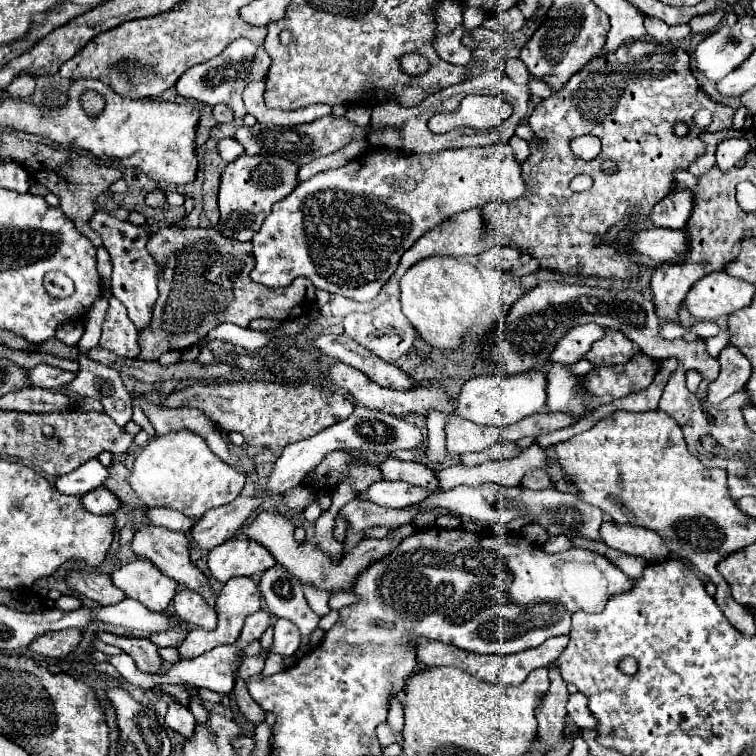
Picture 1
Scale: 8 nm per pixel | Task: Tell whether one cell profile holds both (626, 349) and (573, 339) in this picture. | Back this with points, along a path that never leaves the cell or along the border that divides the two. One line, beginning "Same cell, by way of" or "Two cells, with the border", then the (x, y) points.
Two cells, with the border (583, 359), (594, 345), (594, 342), (604, 337), (607, 329)

